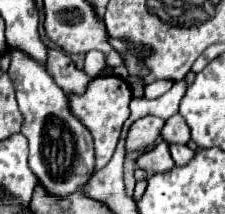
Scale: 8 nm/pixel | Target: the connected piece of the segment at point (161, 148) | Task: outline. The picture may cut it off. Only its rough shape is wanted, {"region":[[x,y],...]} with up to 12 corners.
{"region":[[167,142],[141,154],[137,164],[153,176],[173,168]]}

